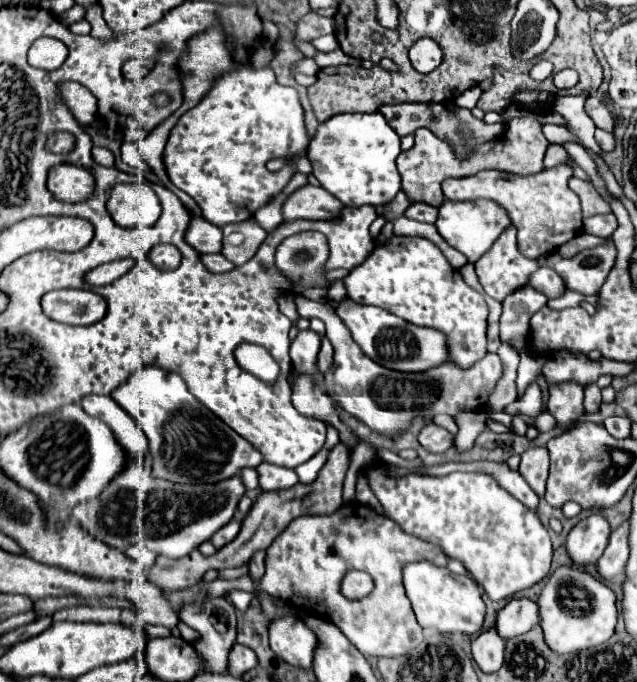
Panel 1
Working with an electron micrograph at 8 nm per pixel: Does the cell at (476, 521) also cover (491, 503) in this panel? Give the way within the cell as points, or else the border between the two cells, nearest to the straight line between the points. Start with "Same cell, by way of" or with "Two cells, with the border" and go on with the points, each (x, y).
Same cell, by way of (484, 509)

